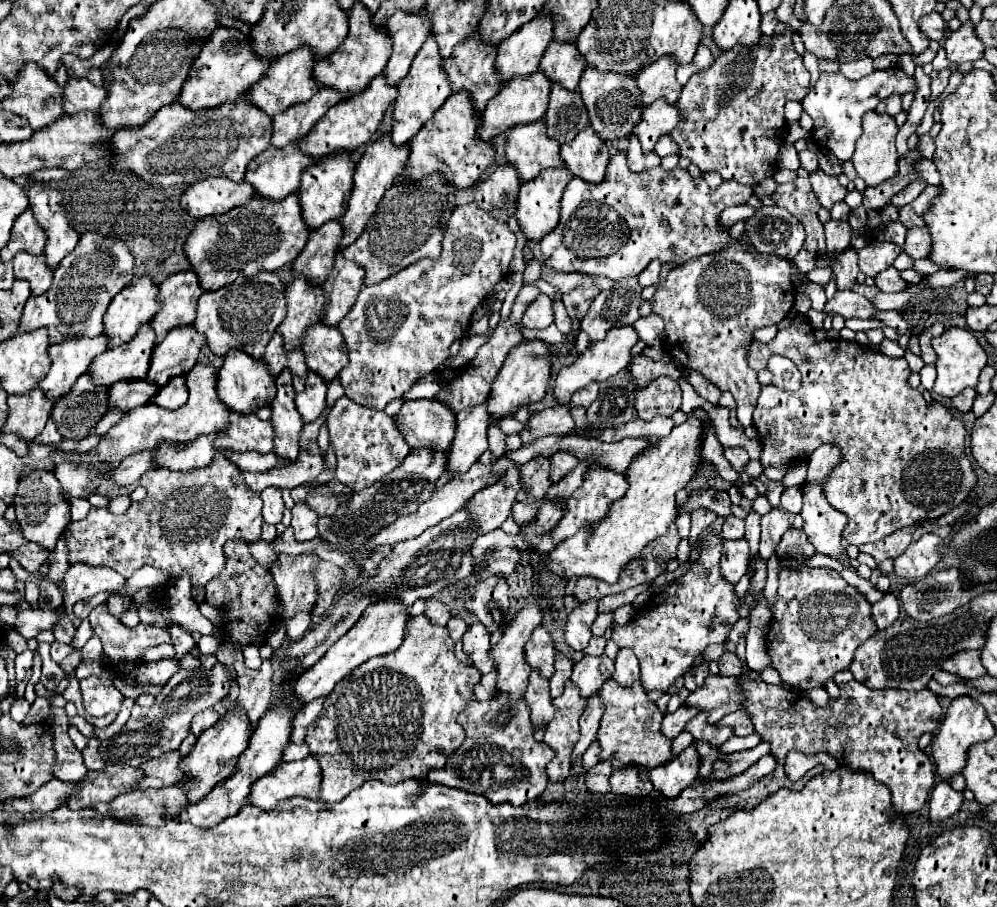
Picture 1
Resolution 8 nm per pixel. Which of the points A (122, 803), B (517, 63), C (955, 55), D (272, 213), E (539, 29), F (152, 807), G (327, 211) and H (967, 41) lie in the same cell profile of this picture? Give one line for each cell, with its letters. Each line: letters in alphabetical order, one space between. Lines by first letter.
A F
B E
C H
D
G

